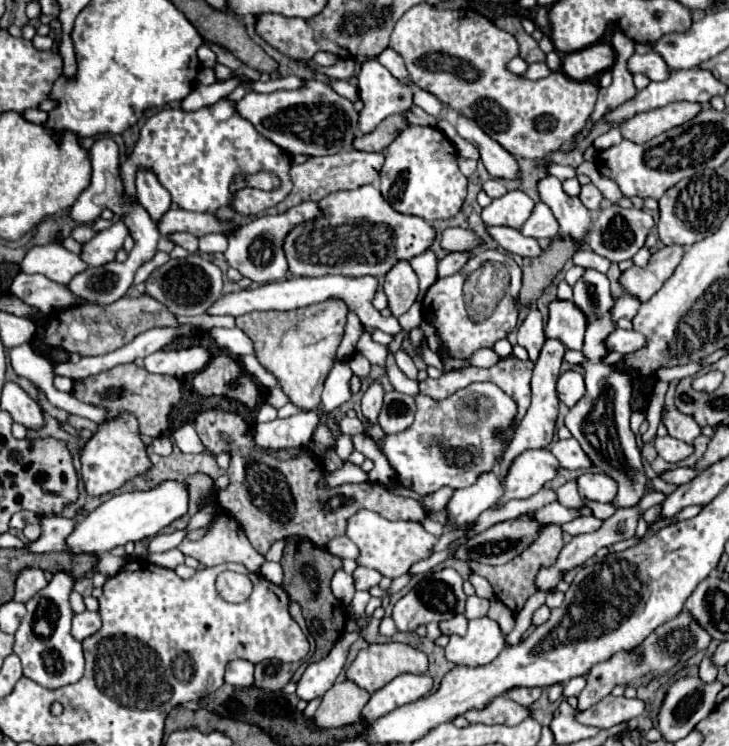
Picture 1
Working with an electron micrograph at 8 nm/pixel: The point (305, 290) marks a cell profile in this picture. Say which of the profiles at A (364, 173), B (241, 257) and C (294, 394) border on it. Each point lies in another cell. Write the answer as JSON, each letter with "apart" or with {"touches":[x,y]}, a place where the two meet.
{"A":"apart","B":{"touches":[271,281]},"C":{"touches":[337,298]}}

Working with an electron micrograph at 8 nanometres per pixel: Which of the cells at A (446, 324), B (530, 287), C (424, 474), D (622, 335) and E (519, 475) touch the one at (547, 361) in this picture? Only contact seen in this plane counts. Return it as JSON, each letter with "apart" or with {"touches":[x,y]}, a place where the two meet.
{"A":"apart","B":"apart","C":{"touches":[507,444]},"D":"apart","E":{"touches":[516,457]}}

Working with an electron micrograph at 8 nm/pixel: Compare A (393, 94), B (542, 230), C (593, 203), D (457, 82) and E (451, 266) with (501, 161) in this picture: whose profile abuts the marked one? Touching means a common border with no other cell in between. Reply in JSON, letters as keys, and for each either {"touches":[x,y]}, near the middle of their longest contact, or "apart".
{"A":"apart","B":"apart","C":"apart","D":{"touches":[488,134]},"E":"apart"}

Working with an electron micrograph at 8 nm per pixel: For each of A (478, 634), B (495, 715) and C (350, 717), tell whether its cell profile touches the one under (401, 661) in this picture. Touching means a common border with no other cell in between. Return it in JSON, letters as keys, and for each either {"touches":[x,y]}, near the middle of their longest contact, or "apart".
{"A":"apart","B":"apart","C":{"touches":[359,686]}}

